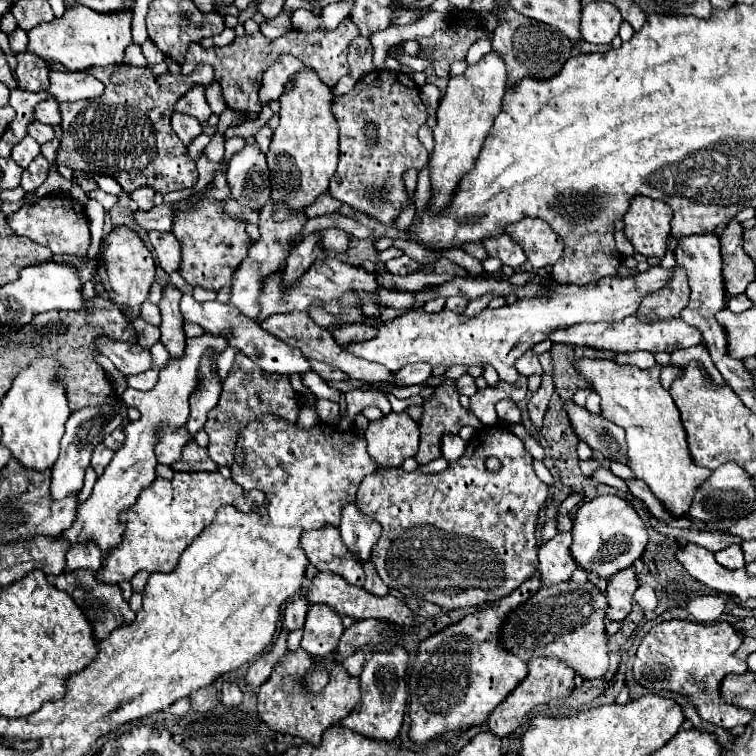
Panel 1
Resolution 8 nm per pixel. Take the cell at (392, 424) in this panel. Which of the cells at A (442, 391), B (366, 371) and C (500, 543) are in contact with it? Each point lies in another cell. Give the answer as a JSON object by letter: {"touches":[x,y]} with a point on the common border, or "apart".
{"A":{"touches":[419,439]},"B":"apart","C":{"touches":[388,467]}}

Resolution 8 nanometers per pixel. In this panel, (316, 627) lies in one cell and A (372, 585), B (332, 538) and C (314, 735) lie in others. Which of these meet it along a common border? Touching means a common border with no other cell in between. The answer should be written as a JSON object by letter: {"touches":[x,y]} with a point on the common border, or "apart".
{"A":"apart","B":"apart","C":{"touches":[312,655]}}

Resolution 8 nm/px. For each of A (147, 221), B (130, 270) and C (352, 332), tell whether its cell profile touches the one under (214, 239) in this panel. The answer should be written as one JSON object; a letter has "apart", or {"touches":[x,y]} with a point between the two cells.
{"A":{"touches":[172,219]},"B":"apart","C":"apart"}

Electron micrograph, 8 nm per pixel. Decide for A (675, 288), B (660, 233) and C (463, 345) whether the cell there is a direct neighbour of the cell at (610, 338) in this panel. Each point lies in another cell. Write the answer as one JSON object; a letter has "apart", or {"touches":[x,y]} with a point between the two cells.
{"A":{"touches":[654,322]},"B":"apart","C":{"touches":[590,322]}}

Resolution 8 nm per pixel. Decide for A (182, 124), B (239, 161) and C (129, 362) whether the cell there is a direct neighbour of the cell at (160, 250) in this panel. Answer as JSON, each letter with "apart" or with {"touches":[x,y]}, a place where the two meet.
{"A":"apart","B":"apart","C":"apart"}

